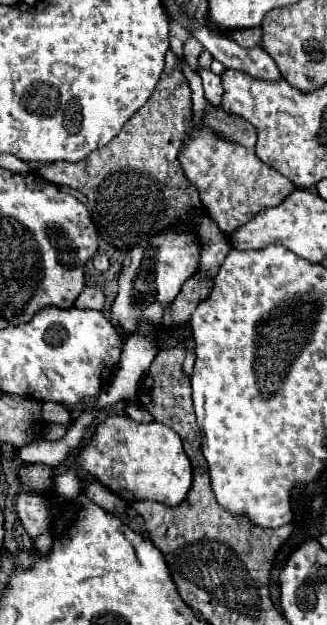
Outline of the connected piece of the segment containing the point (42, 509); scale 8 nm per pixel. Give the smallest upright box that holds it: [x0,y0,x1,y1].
[16,493,50,539]

